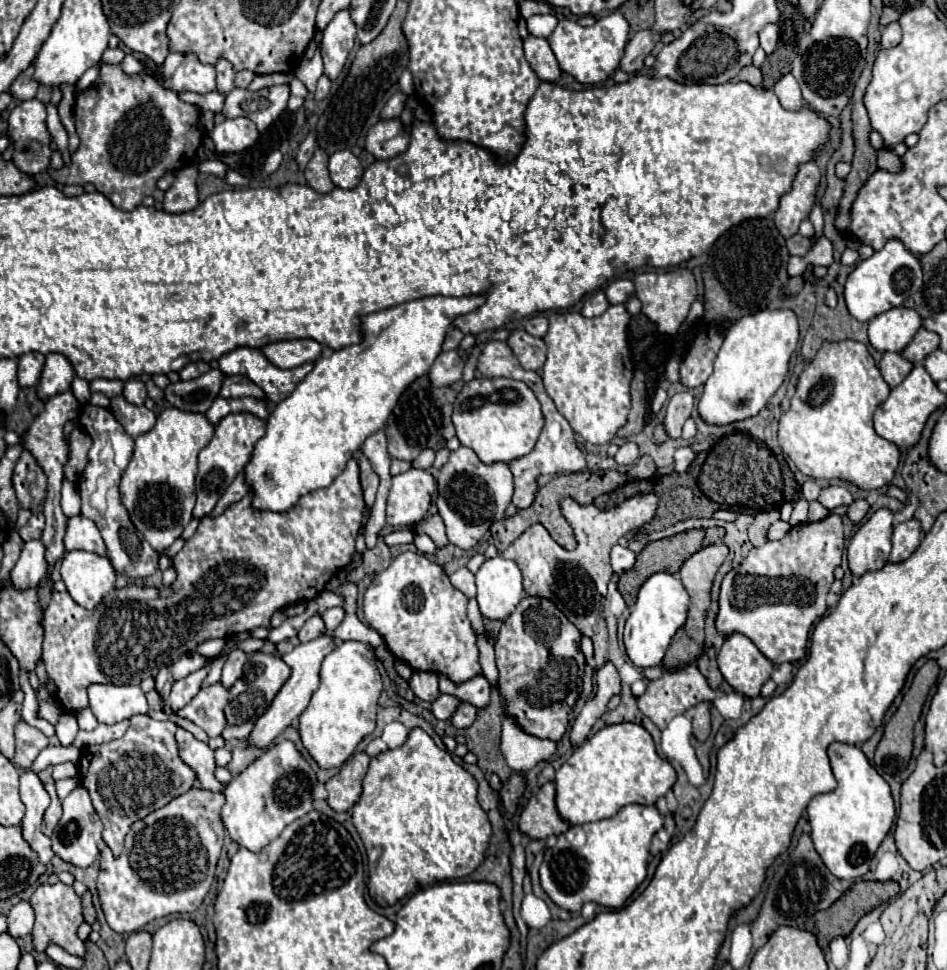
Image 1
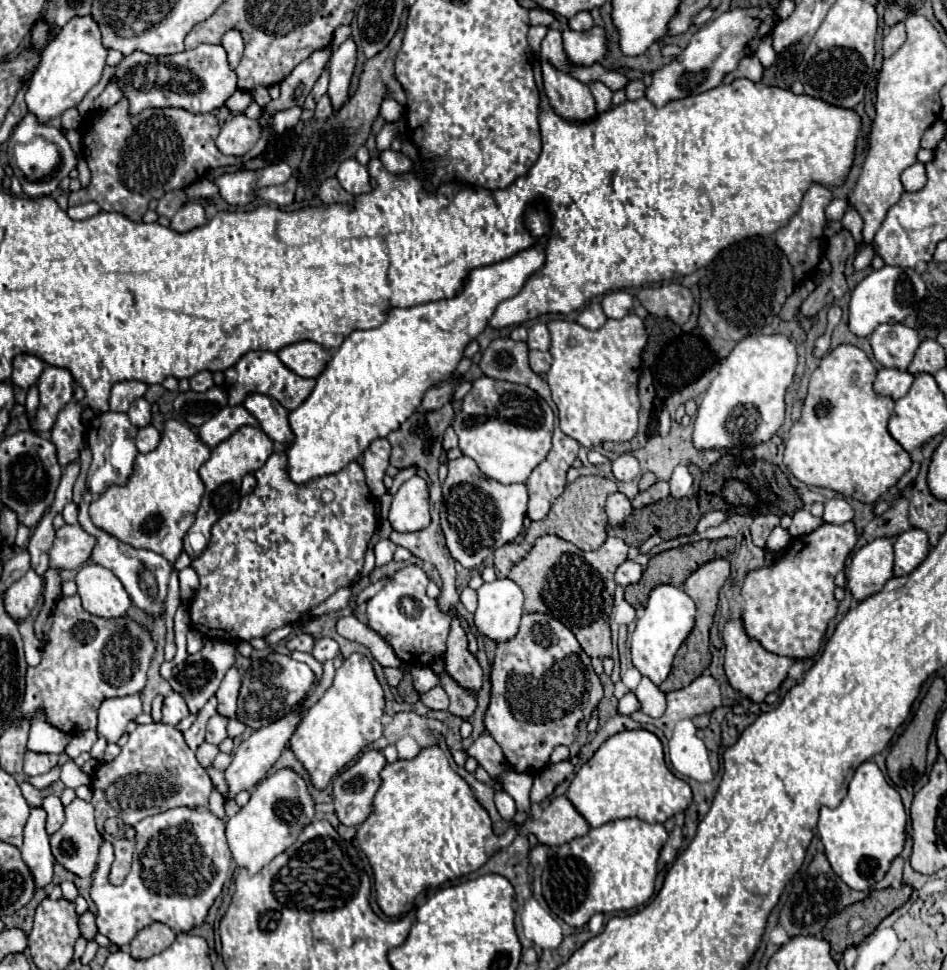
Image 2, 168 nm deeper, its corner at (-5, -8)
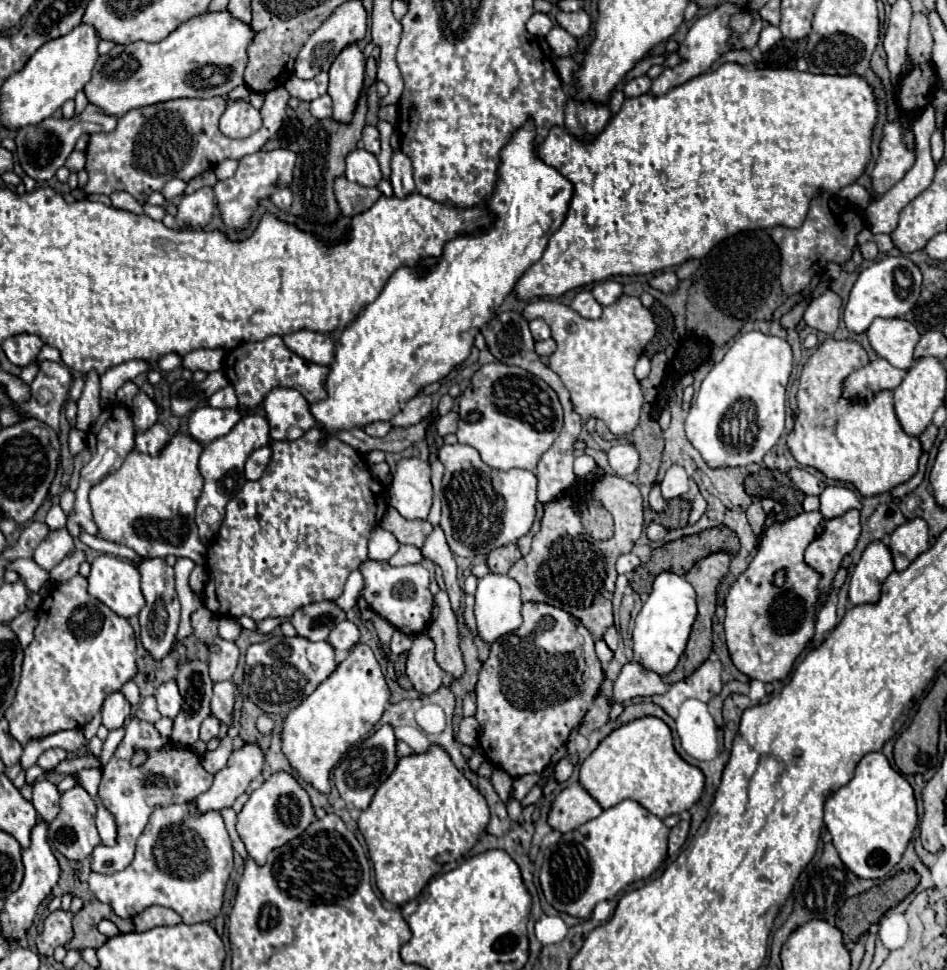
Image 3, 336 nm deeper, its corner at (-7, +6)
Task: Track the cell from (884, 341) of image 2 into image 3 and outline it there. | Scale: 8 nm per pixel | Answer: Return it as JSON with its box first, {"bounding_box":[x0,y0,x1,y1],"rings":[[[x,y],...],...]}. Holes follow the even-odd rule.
{"bounding_box":[867,318,919,370],"rings":[[[875,318],[867,330],[871,348],[879,358],[901,370],[913,366],[913,348],[919,342],[919,332],[913,324],[901,318]]]}

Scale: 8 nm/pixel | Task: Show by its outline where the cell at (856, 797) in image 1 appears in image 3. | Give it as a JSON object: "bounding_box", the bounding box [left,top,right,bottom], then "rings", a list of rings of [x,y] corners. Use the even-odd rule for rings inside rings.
{"bounding_box":[825,752,917,878],"rings":[[[871,752],[855,768],[853,780],[827,798],[825,826],[833,836],[833,846],[837,848],[843,864],[853,874],[857,874],[859,878],[885,878],[893,870],[893,866],[901,860],[917,826],[917,802],[913,788],[897,770],[891,768],[889,760],[881,752]]]}

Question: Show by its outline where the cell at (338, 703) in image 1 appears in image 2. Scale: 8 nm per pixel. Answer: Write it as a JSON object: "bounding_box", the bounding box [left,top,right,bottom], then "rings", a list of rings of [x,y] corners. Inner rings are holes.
{"bounding_box":[289,654,385,788],"rings":[[[351,654],[335,672],[333,684],[325,690],[319,702],[309,708],[289,742],[297,760],[303,762],[311,774],[315,788],[325,788],[335,774],[361,754],[363,748],[381,738],[383,710],[385,696],[373,672],[371,660],[363,654]]]}

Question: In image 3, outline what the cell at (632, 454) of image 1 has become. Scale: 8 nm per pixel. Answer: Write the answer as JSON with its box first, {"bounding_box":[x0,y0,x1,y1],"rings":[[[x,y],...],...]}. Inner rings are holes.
{"bounding_box":[607,442,639,478],"rings":[[[629,442],[615,444],[607,454],[609,454],[609,466],[621,478],[633,474],[639,466],[639,452],[635,452],[635,446]]]}

